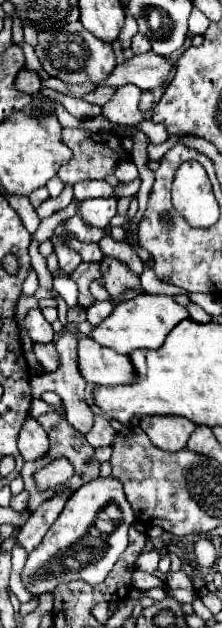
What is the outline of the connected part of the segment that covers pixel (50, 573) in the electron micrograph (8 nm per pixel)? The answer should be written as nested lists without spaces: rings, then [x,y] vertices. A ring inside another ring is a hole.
[[[97,478],[89,484],[83,484],[65,504],[59,518],[53,522],[43,542],[29,552],[25,568],[21,572],[23,586],[33,594],[53,592],[59,584],[67,584],[73,580],[85,580],[89,584],[99,584],[107,578],[119,556],[127,548],[127,530],[135,522],[135,514],[123,494],[121,482],[113,478]],[[107,504],[115,504],[121,510],[121,518],[115,522],[113,532],[101,532],[95,526],[95,520]]]

